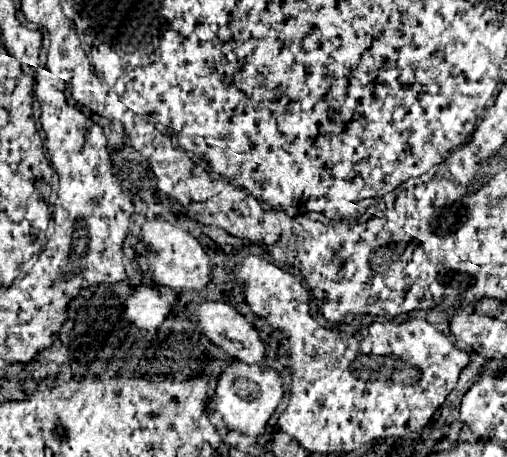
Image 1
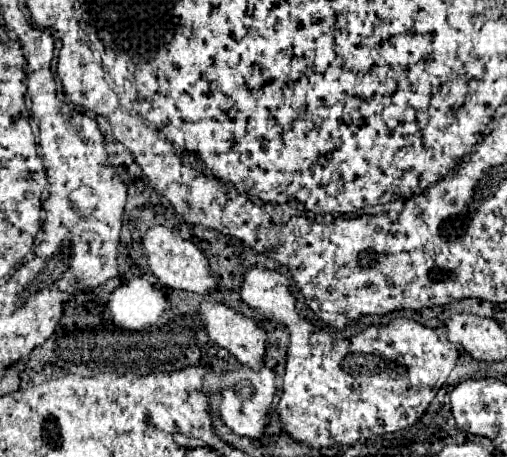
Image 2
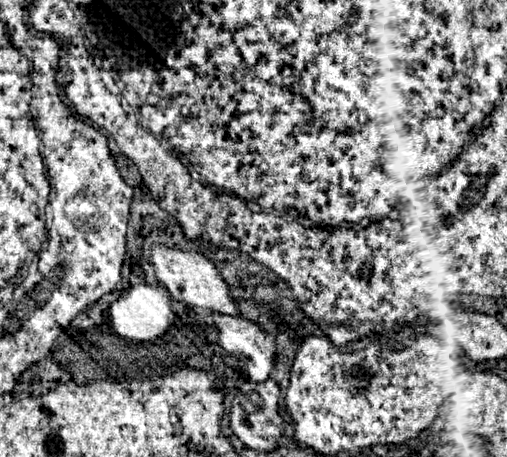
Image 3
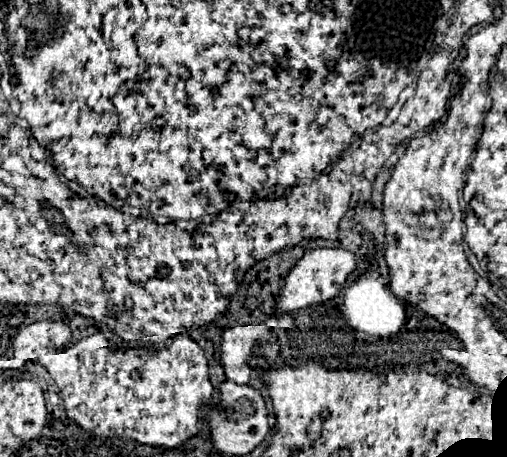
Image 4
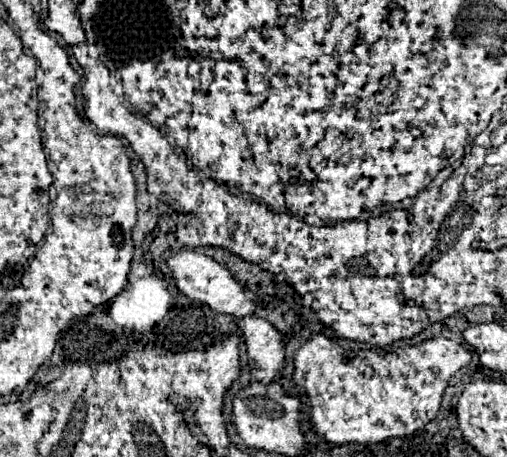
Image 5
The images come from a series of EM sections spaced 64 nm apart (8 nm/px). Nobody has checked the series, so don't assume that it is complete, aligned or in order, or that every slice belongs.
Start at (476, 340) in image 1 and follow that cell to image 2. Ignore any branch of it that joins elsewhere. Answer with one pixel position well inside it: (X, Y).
(483, 338)

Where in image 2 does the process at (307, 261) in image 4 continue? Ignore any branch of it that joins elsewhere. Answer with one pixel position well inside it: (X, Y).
(178, 263)

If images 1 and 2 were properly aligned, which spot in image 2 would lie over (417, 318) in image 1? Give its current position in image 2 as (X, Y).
(406, 313)

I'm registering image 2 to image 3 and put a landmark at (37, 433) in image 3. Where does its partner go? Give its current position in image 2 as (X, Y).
(35, 425)

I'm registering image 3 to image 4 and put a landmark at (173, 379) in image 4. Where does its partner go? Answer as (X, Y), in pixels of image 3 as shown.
(329, 385)

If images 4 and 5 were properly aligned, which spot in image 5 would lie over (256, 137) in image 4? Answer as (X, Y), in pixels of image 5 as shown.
(258, 141)

